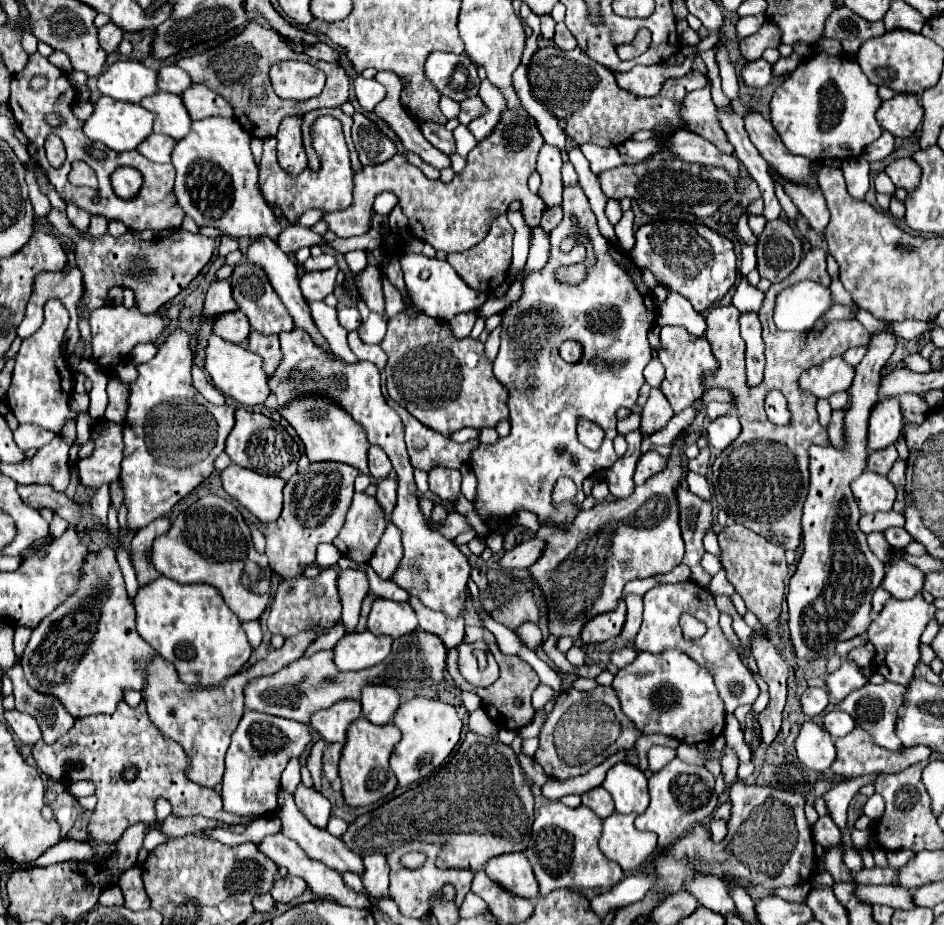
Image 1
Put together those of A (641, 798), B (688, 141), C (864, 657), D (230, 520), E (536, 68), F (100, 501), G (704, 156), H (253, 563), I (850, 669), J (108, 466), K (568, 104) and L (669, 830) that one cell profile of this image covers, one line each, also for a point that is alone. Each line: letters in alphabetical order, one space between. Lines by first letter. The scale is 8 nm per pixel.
A
B G
C
D H
E K
F
I
J
L

